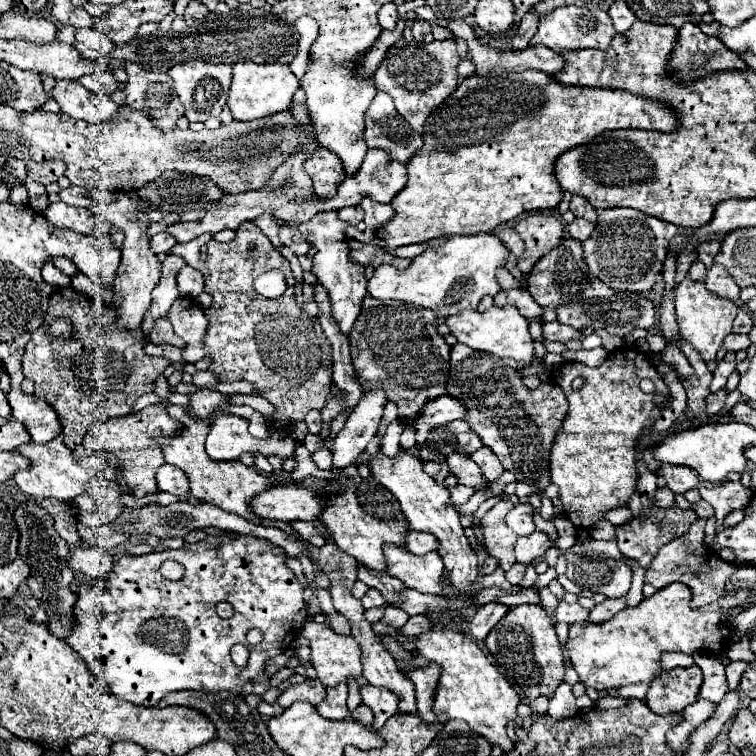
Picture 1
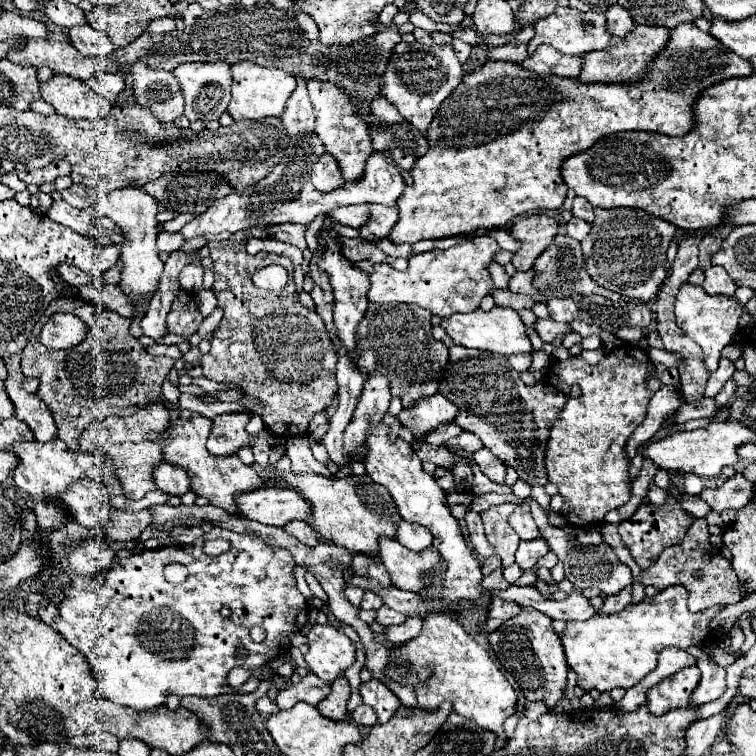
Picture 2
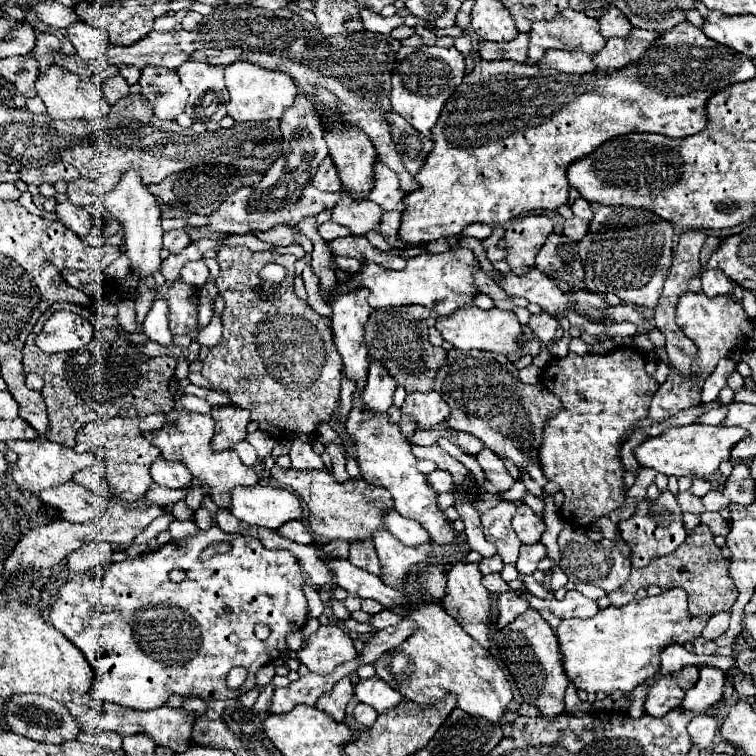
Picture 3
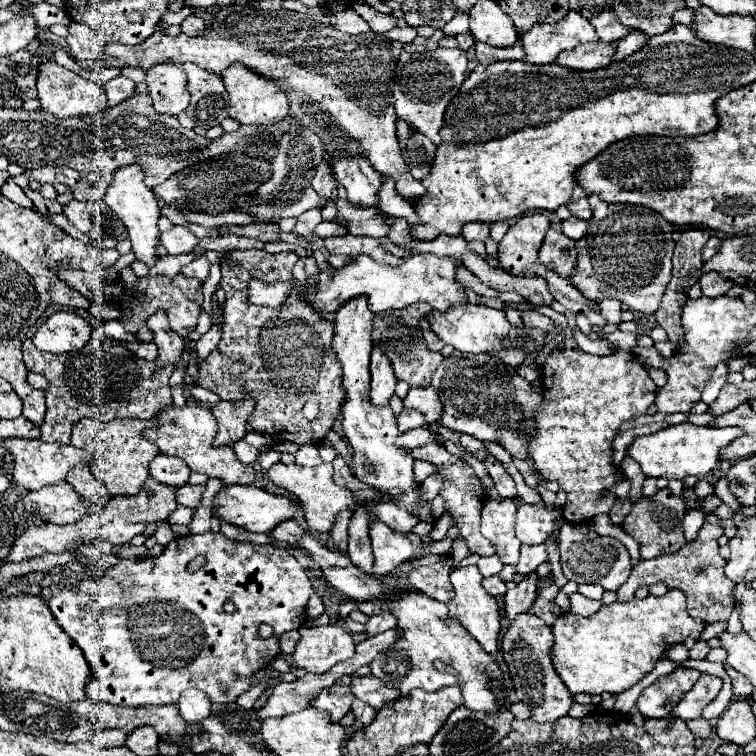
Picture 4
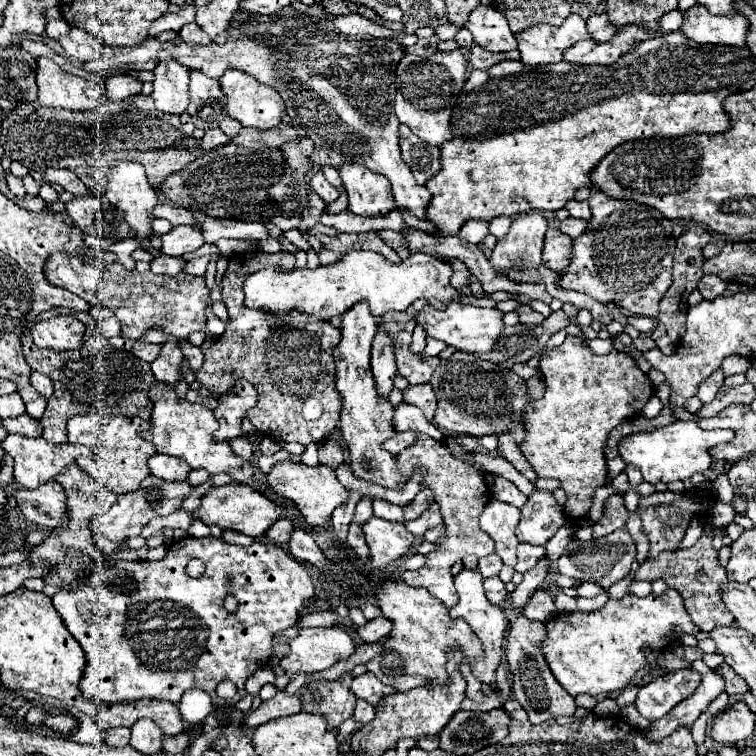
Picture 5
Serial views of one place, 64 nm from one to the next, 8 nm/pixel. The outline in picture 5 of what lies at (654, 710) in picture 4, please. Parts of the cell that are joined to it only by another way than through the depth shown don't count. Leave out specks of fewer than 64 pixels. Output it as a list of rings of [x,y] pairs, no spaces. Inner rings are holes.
[[[692,668],[674,670],[640,688],[634,706],[646,720],[654,722],[664,714],[668,714],[678,702],[694,694],[698,682],[700,674],[696,670]]]

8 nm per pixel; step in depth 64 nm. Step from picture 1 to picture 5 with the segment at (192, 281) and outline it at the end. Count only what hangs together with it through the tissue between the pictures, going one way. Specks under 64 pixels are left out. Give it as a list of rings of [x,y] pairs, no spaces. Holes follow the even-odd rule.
[[[210,256],[194,258],[194,260],[190,260],[190,262],[184,266],[184,272],[186,272],[186,274],[192,274],[192,276],[204,276],[208,262],[210,262]]]

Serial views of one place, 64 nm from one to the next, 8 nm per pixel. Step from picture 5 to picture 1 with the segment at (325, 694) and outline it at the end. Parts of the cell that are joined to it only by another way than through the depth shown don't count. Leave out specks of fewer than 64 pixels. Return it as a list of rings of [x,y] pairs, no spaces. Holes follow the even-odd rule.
[[[336,684],[334,688],[328,688],[326,698],[316,708],[322,714],[322,718],[344,720],[350,714],[350,710],[346,706],[346,698],[348,698],[348,686],[346,684]]]

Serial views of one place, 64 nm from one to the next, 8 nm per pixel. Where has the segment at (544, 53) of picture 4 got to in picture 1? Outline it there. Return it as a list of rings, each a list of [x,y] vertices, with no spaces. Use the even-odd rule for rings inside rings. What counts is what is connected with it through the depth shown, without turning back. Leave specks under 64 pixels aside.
[[[562,6],[552,10],[550,14],[540,18],[538,32],[530,40],[530,46],[536,44],[546,44],[554,52],[574,52],[582,48],[598,48],[606,50],[614,38],[614,26],[612,20],[606,12],[602,10],[588,10],[588,8],[578,8],[578,6]]]

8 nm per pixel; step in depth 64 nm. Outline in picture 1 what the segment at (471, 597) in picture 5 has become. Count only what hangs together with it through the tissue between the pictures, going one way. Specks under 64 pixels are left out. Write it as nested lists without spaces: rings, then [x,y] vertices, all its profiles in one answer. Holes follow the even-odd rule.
[[[400,448],[398,456],[384,456],[384,454],[374,454],[370,456],[368,462],[372,476],[386,486],[394,498],[400,502],[400,508],[406,516],[406,520],[410,522],[410,526],[414,530],[424,530],[430,532],[438,538],[438,554],[444,560],[444,566],[448,570],[448,580],[450,586],[462,594],[470,594],[472,584],[476,582],[478,574],[480,574],[480,564],[476,558],[476,552],[470,548],[466,536],[464,536],[464,528],[460,524],[460,516],[454,510],[452,502],[450,502],[450,494],[444,486],[436,484],[436,480],[432,476],[428,476],[422,470],[422,462],[418,460],[416,454],[408,454],[406,450]]]

